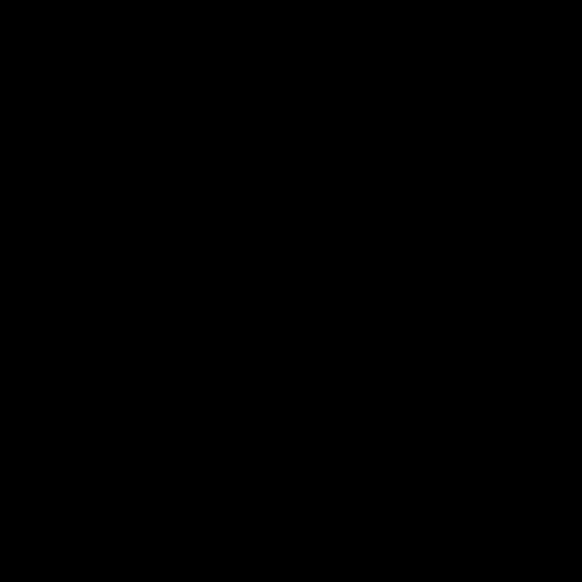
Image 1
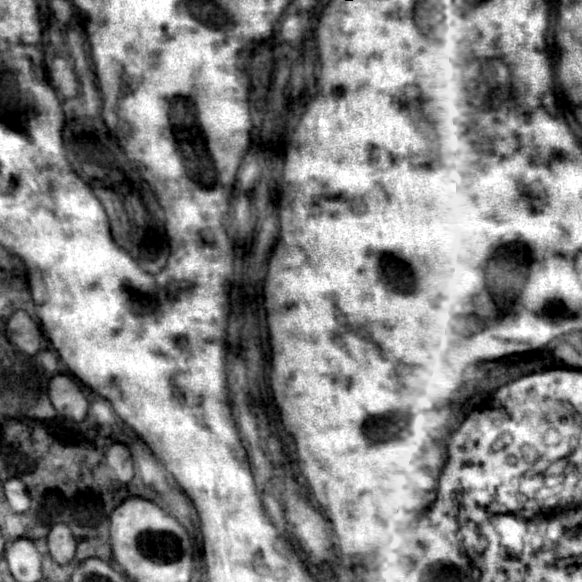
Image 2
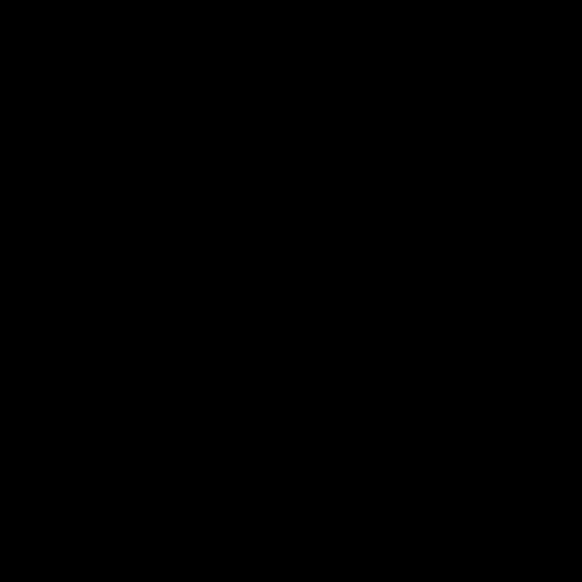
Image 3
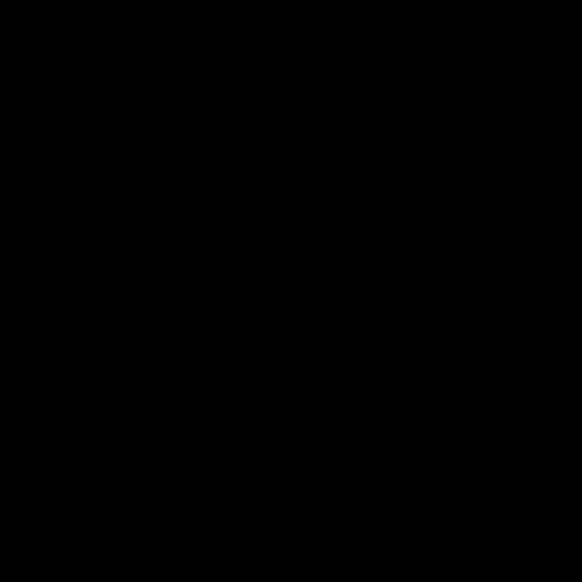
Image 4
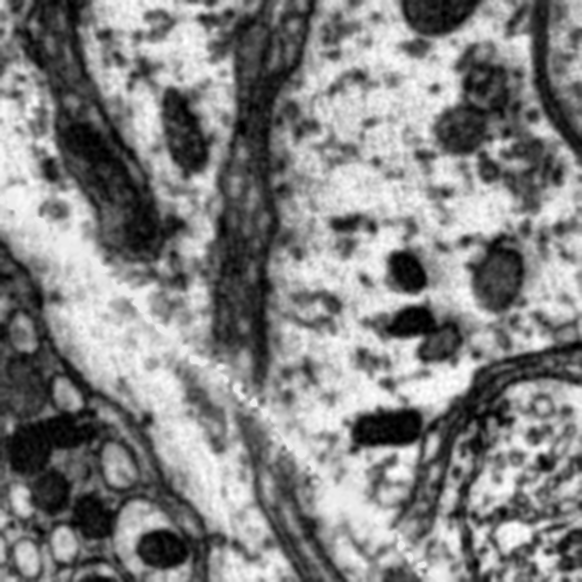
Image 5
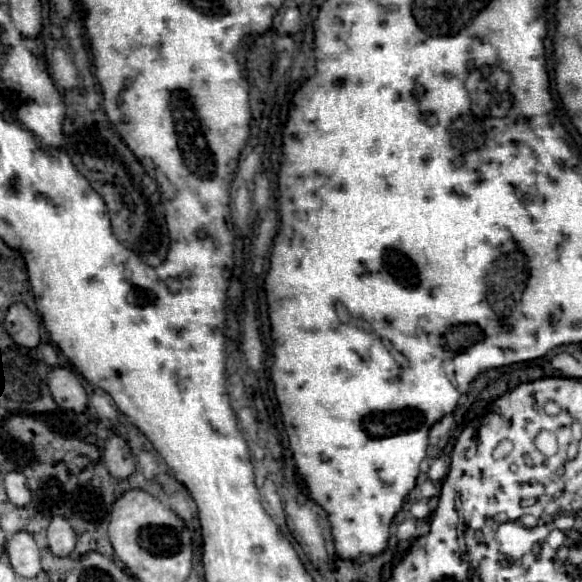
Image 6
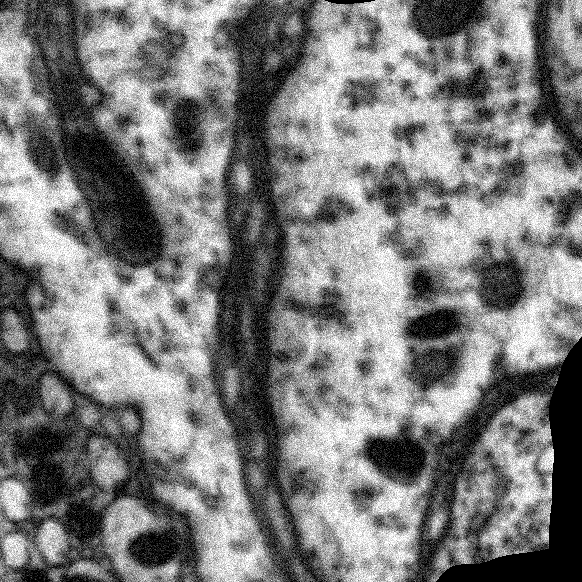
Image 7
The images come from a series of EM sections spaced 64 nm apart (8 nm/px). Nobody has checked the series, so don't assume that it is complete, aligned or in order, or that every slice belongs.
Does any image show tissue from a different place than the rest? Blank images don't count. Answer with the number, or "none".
none

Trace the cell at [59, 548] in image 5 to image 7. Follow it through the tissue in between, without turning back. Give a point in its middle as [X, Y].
[52, 538]

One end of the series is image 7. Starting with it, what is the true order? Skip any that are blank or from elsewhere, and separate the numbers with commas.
7, 5, 6, 2

